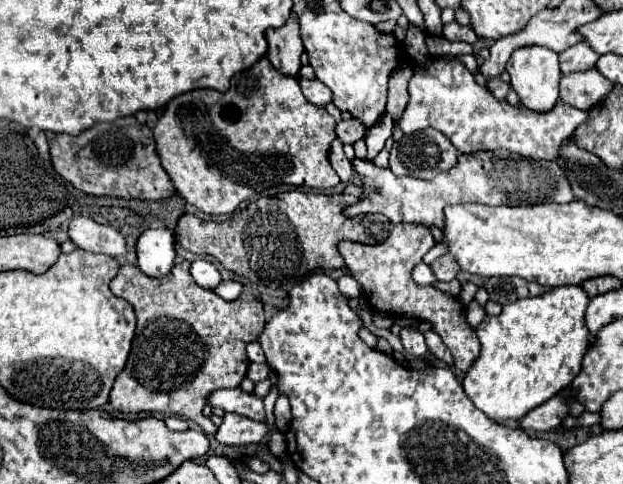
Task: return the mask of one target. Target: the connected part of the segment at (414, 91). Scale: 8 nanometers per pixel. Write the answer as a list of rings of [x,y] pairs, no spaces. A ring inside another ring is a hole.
[[[431,56],[429,60],[415,64],[408,57],[408,64],[413,66],[413,76],[407,86],[409,102],[401,116],[401,130],[405,134],[415,134],[425,128],[435,128],[443,132],[463,154],[509,150],[533,160],[557,160],[563,140],[567,140],[569,132],[583,124],[587,116],[587,112],[577,110],[563,100],[559,100],[547,114],[511,106],[507,100],[499,100],[487,88],[479,86],[459,58]]]

